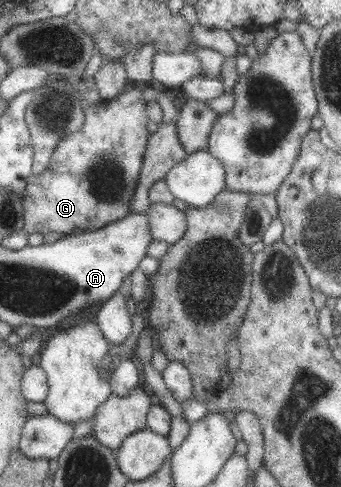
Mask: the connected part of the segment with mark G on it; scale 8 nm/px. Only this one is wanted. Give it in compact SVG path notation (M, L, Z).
M143 88L127 89L118 98L104 100L86 109L87 120L78 132L68 135L56 148L49 169L31 177L25 194L26 225L28 234L58 232L64 237L86 230L104 228L133 213L133 202L139 189L145 165L145 156L151 141L148 131L148 106Z

